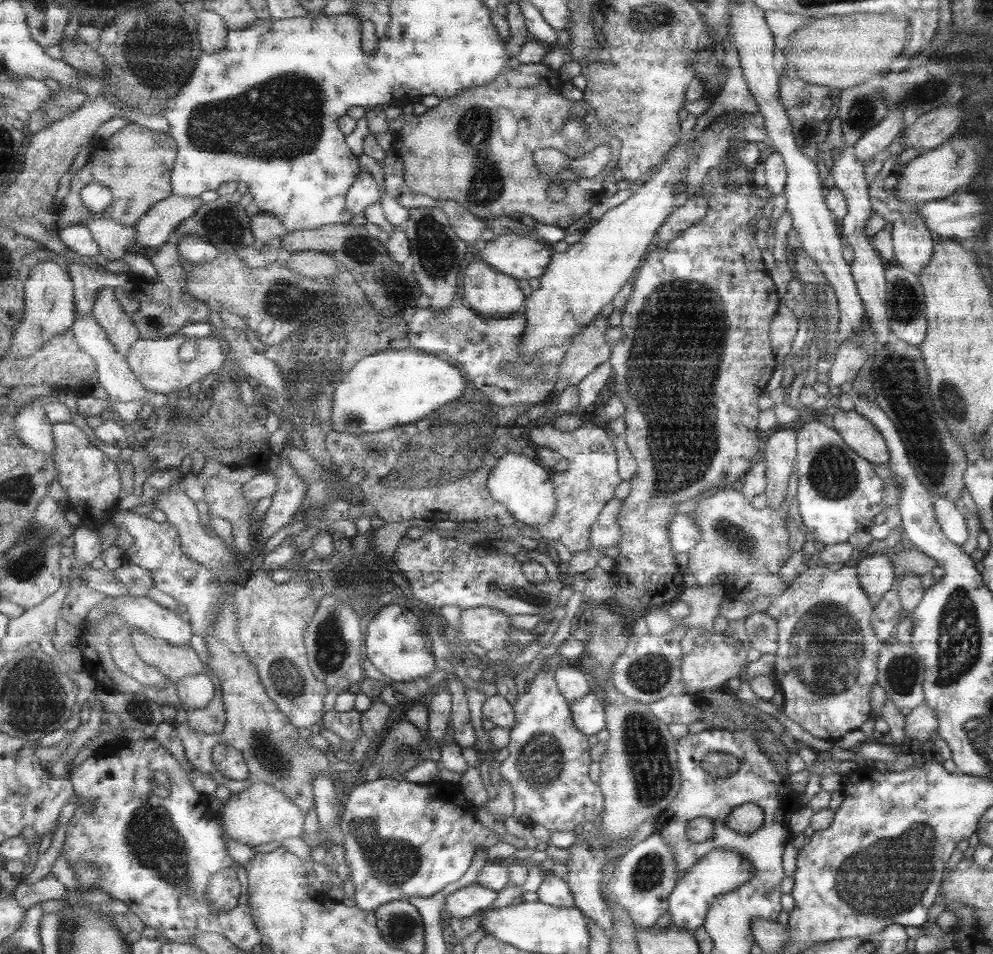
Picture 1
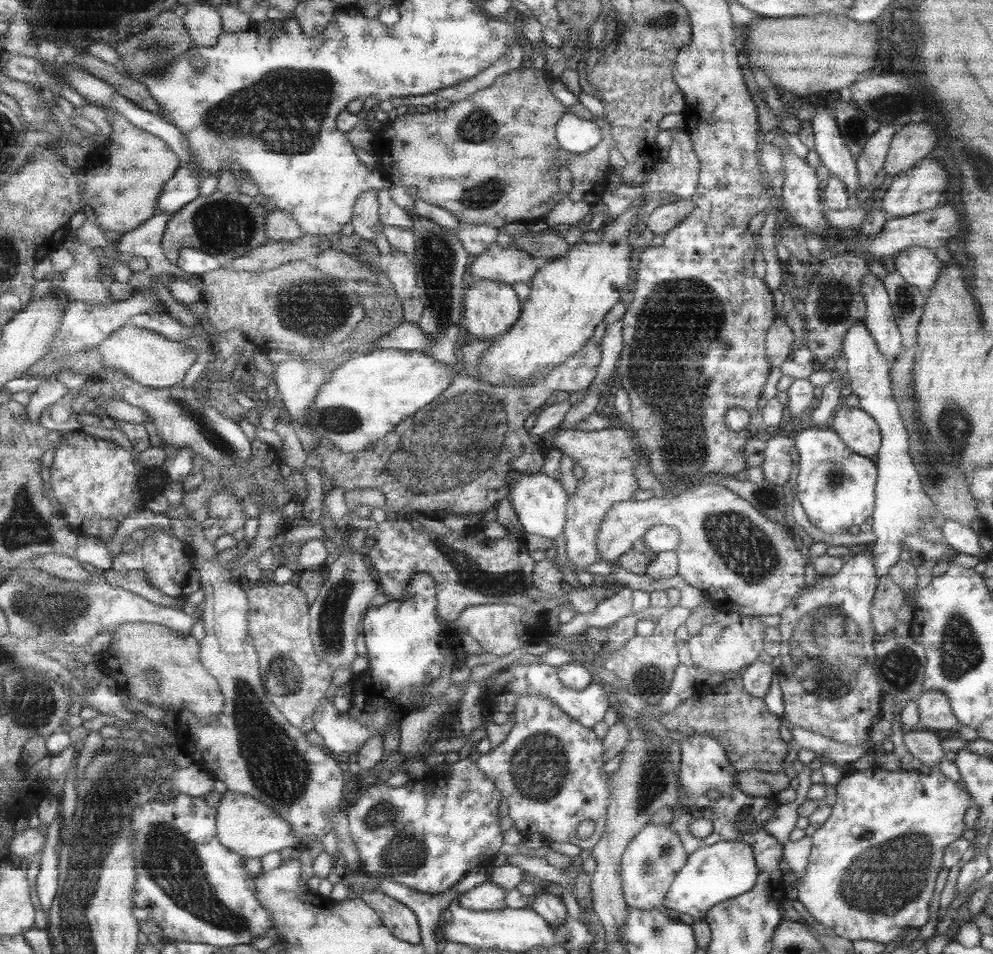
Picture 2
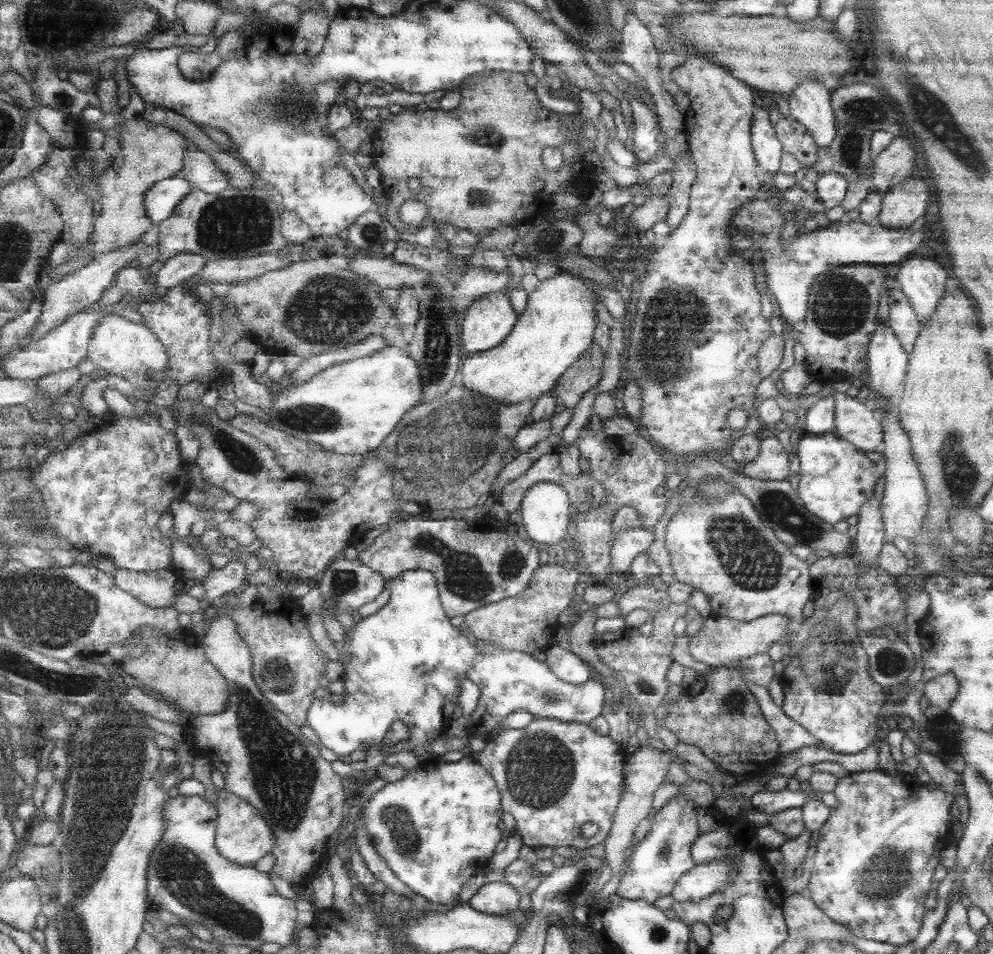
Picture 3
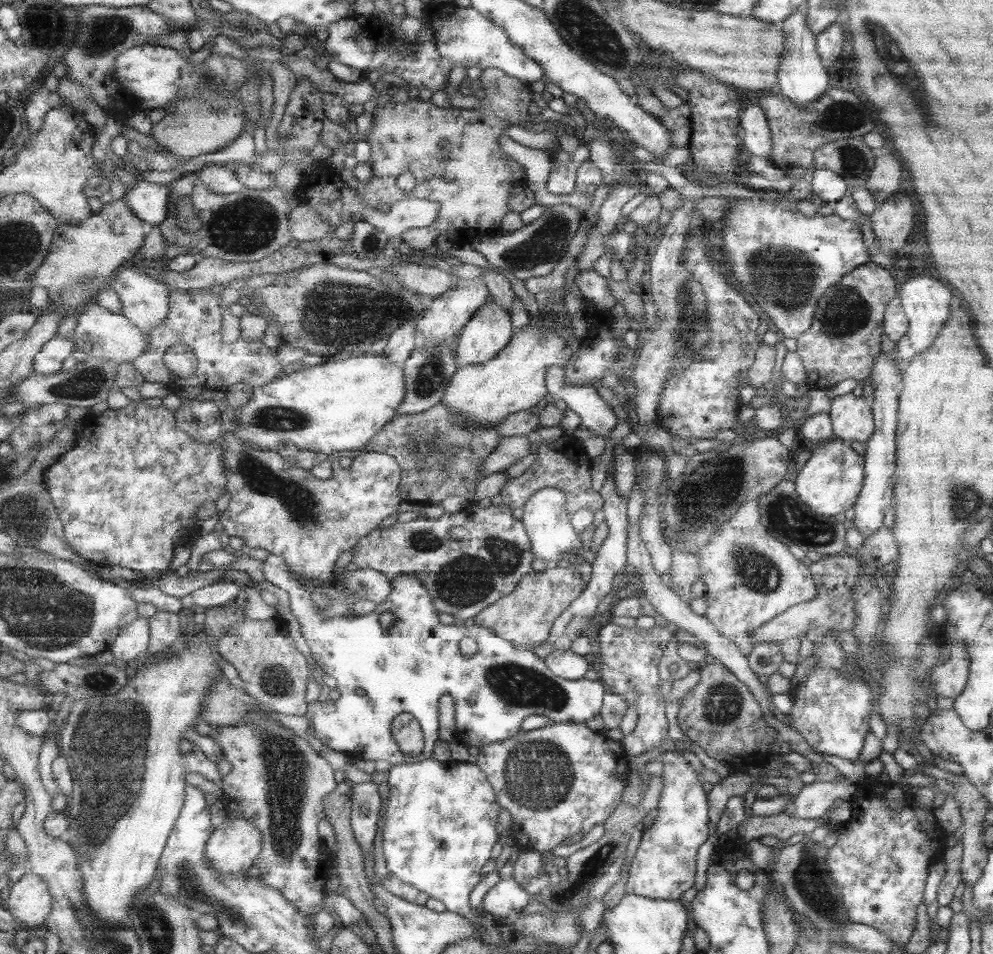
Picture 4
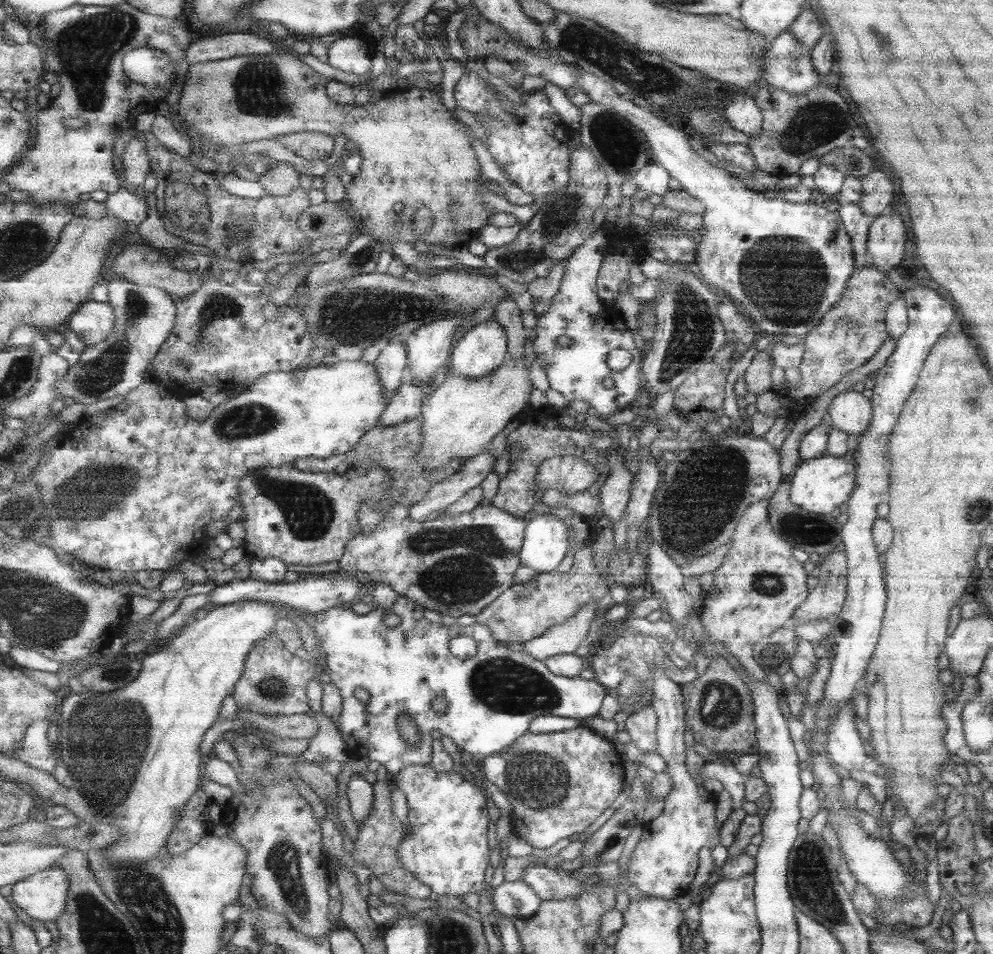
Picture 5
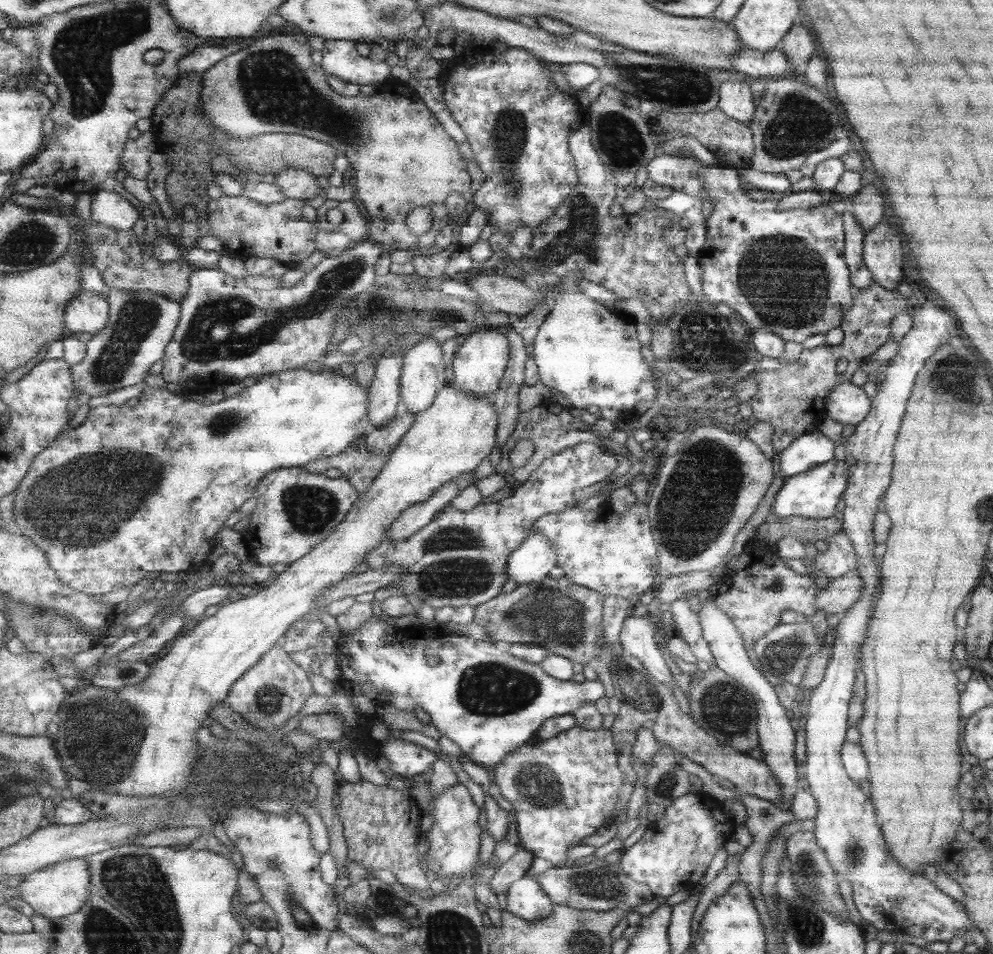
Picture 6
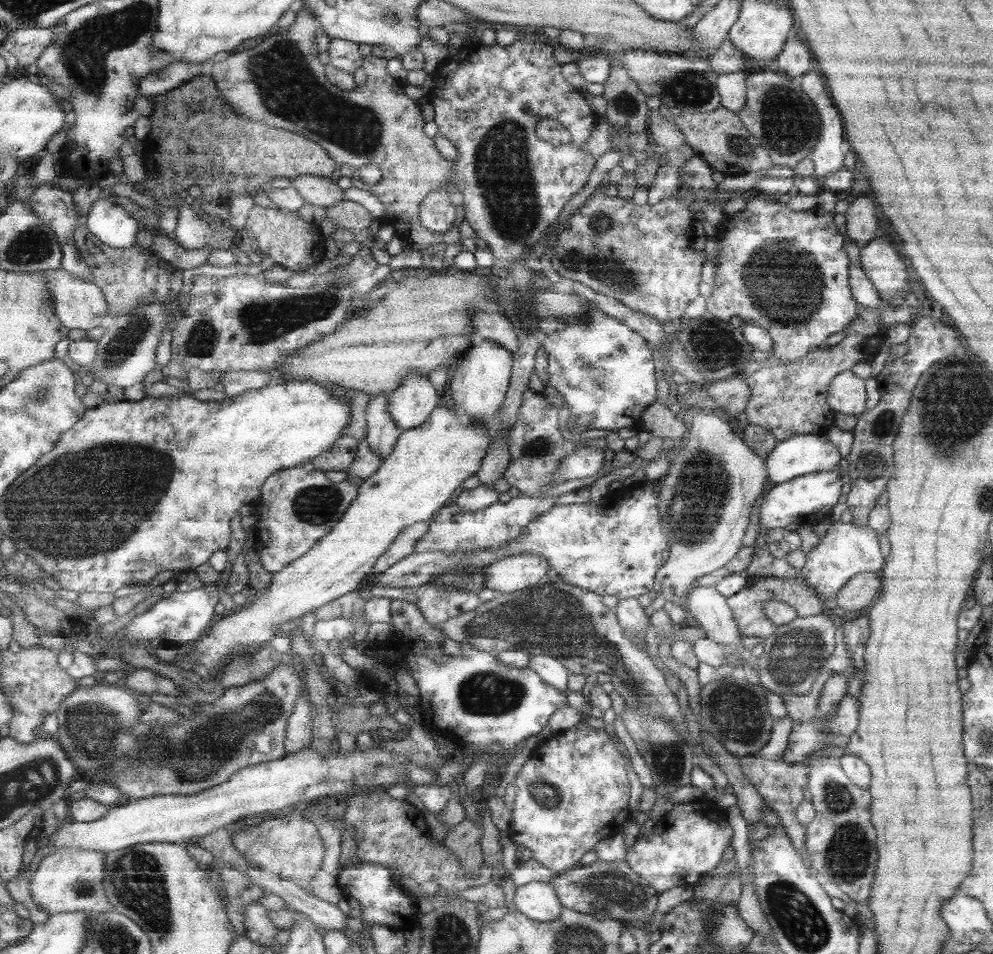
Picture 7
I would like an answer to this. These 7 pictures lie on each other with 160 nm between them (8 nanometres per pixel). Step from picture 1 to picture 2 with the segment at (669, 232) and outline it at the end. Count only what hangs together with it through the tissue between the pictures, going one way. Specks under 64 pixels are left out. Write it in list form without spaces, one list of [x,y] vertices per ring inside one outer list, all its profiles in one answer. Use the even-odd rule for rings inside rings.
[[[691,199],[668,202],[654,209],[647,217],[646,226],[654,234],[665,237],[668,232],[679,226],[679,223],[694,208]]]

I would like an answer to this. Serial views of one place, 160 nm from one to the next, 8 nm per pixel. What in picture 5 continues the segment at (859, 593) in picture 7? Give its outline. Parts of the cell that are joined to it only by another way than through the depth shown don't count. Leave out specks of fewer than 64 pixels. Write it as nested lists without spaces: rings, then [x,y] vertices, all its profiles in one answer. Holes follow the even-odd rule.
[[[836,549],[821,557],[815,568],[808,572],[806,583],[808,596],[786,620],[785,628],[793,629],[796,622],[807,622],[808,620],[833,621],[839,615],[846,596],[846,556],[844,552]]]

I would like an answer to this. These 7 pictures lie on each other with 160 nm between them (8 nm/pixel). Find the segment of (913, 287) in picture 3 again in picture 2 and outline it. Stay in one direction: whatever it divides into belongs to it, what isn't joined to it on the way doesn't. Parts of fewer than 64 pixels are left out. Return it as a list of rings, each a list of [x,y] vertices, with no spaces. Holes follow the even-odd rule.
[[[910,246],[896,252],[893,264],[904,282],[915,287],[923,296],[927,296],[941,268],[934,252],[922,246]]]

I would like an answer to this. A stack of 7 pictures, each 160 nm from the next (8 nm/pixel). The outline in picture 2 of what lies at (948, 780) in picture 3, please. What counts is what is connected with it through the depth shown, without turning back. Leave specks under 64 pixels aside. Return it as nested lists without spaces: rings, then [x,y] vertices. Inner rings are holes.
[[[913,730],[902,734],[905,749],[921,762],[922,770],[937,767],[943,759],[944,750],[941,749],[936,733],[927,730]]]

